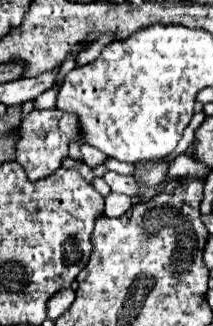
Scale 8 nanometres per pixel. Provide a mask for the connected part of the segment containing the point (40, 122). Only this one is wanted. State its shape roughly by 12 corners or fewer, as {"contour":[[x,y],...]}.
{"contour":[[76,114],[22,116],[16,160],[36,182],[62,168],[80,140]]}

